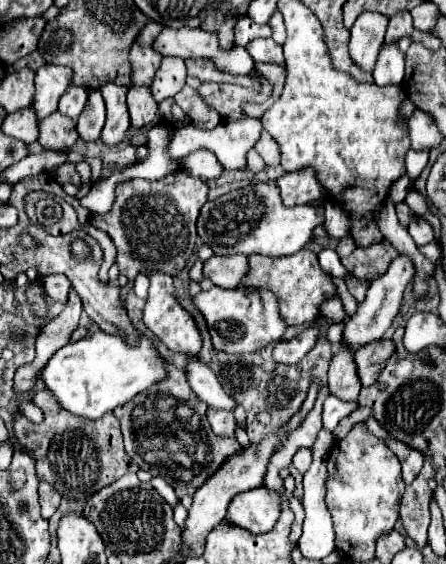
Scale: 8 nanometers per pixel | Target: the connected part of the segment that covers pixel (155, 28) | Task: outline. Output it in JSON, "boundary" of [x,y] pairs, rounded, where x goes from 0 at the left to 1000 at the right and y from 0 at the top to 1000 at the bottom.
{"boundary":[[[334,37],[334,48],[325,48],[325,55],[316,55],[316,62],[307,66],[307,76],[298,76],[298,147],[303,151],[321,151],[321,147],[339,147],[348,137],[348,126],[361,115],[361,94],[352,94],[343,87],[343,73],[348,66],[361,59],[365,44]]]}

